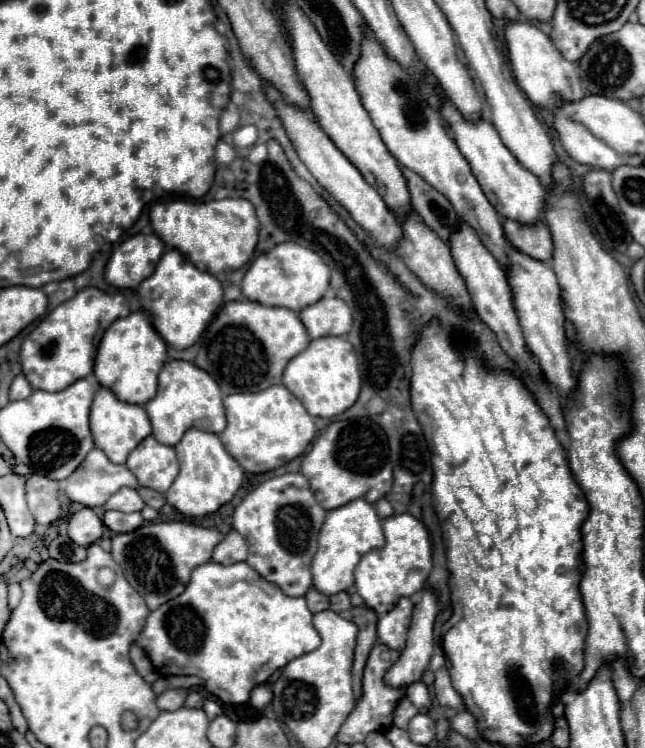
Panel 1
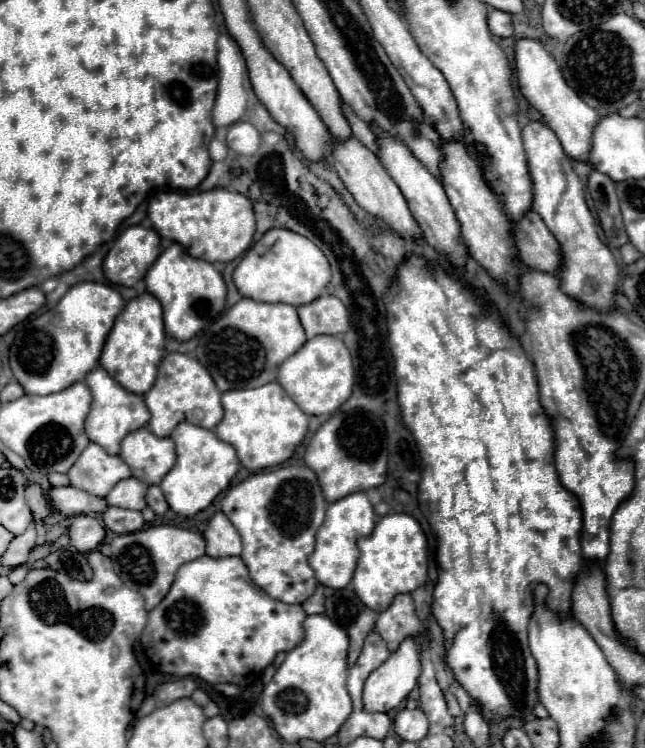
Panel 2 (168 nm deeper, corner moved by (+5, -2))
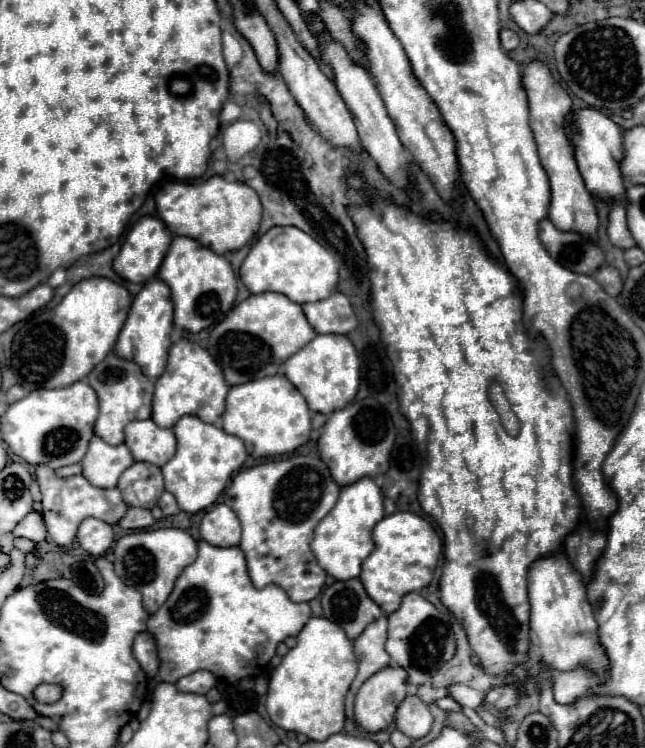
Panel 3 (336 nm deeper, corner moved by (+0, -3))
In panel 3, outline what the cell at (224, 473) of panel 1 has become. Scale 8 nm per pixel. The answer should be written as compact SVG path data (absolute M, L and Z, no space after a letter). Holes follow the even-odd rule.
M184 416L176 422L174 434L178 440L178 450L172 460L162 466L164 484L170 494L174 494L180 510L200 512L216 502L222 490L232 480L232 474L242 468L246 460L244 442L232 434L226 434L214 424L206 424L196 416Z

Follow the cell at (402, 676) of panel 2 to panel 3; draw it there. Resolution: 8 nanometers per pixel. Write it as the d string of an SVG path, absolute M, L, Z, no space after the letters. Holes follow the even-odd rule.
M388 666L370 676L356 694L354 718L366 732L386 730L394 722L396 708L408 696L408 672Z

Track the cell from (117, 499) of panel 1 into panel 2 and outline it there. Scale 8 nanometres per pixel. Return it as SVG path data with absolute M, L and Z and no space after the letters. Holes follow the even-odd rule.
M129 477L129 479L123 479L119 481L111 493L107 493L107 501L109 505L117 505L117 507L123 507L123 509L145 509L147 503L145 503L145 493L147 493L149 485L137 477Z

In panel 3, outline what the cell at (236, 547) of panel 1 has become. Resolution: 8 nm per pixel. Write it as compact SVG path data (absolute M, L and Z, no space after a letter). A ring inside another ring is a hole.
M226 504L210 508L200 524L200 536L212 546L232 548L240 544L240 522Z

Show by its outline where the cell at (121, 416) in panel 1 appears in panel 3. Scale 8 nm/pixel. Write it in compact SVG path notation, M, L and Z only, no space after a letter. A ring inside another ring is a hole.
M108 354L108 358L88 374L88 384L96 390L100 400L100 414L94 424L94 432L96 436L104 438L104 442L118 446L120 442L124 442L124 426L128 422L152 416L154 382L146 378L134 362L122 360L116 354Z

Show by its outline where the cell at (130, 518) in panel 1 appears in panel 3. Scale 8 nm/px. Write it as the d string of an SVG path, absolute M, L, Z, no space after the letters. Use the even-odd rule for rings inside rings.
M128 508L124 518L118 524L124 530L144 530L154 524L154 516L146 508Z

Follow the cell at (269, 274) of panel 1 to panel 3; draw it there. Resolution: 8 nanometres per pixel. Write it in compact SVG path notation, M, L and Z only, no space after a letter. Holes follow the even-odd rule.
M274 226L250 248L240 266L240 280L252 294L278 292L296 304L328 298L338 284L338 262L310 234L294 226Z

